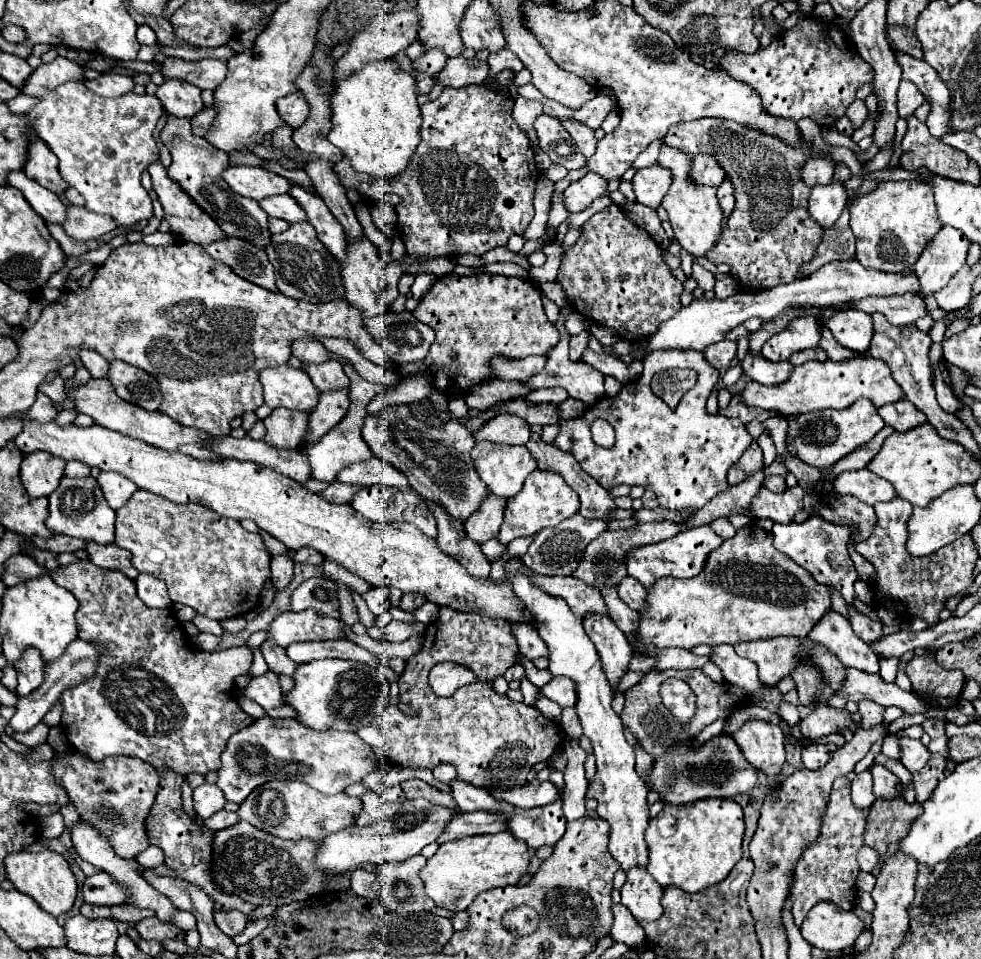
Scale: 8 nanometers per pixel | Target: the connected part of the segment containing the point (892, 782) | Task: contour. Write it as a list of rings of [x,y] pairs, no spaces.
[[[874,764],[870,772],[874,776],[874,796],[884,798],[884,800],[894,800],[898,796],[898,788],[896,788],[898,778],[880,764]]]

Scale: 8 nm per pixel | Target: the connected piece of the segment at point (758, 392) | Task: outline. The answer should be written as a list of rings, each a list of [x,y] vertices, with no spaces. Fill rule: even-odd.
[[[868,352],[856,356],[856,360],[842,360],[840,364],[826,360],[826,362],[806,362],[794,368],[788,382],[780,386],[762,386],[756,382],[748,382],[746,390],[742,392],[744,404],[764,408],[764,410],[780,410],[782,416],[786,414],[802,414],[812,410],[842,410],[854,404],[858,398],[868,398],[876,408],[898,402],[904,398],[902,388],[892,378],[890,368],[884,360],[870,356]]]

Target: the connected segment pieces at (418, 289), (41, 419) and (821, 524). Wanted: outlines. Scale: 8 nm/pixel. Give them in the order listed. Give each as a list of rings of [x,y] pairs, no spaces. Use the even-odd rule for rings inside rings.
[[[420,274],[416,276],[416,282],[412,284],[412,296],[416,300],[420,300],[424,296],[424,292],[428,292],[428,288],[434,284],[436,276],[430,276],[430,274]]]
[[[38,392],[38,398],[36,402],[32,404],[32,408],[28,410],[28,418],[32,422],[38,422],[38,424],[44,424],[44,422],[52,422],[56,418],[58,410],[52,406],[52,400],[48,396],[44,396],[42,392]]]
[[[814,514],[802,524],[796,524],[796,522],[778,524],[776,522],[772,528],[772,534],[774,534],[774,546],[780,552],[788,554],[796,564],[806,568],[818,584],[826,584],[826,586],[836,588],[848,604],[854,604],[854,598],[856,598],[854,582],[858,580],[858,574],[854,570],[854,564],[852,564],[852,560],[848,556],[848,548],[846,548],[850,528],[826,522],[824,518]]]

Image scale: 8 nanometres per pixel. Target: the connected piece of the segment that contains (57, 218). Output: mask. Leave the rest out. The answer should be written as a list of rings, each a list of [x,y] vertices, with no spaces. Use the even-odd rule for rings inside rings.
[[[10,172],[8,176],[10,184],[16,186],[24,198],[30,202],[30,206],[50,224],[64,224],[64,212],[66,206],[60,202],[56,194],[36,184],[36,180],[30,180],[24,172]]]

